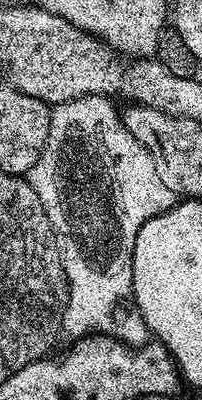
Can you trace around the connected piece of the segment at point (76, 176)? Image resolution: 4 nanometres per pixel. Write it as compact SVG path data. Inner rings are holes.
M85 95L68 103L54 104L49 137L41 157L37 157L37 165L29 173L29 182L49 217L63 259L67 308L62 334L71 335L72 340L82 339L84 335L108 335L138 349L148 342L149 332L133 293L133 249L137 233L145 221L175 206L177 196L161 181L149 149L123 128L120 108L111 103L114 102L105 95Z

